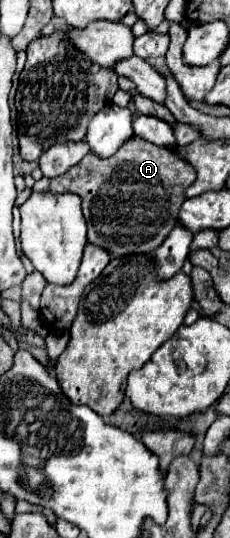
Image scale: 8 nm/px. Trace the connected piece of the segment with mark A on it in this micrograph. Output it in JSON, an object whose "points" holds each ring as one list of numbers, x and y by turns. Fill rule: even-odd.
{"points":[[130,137,108,159,88,153,68,173,52,179,50,191,78,195,88,225,88,243,106,249,112,257,126,257,150,253,168,237,176,227,176,209,184,203,182,193,192,185,194,175,174,149]]}

